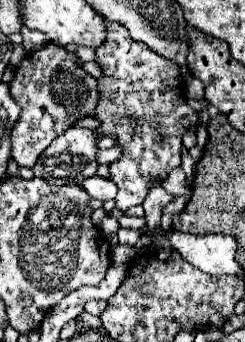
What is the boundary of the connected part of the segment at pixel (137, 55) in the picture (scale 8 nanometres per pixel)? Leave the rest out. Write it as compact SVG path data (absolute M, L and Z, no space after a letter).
M104 19L104 23L106 23L106 39L96 49L96 59L94 59L102 69L102 75L98 77L100 99L96 105L94 119L100 123L96 131L100 135L114 135L116 145L122 149L122 157L116 163L110 163L108 179L114 181L118 187L118 195L114 197L116 209L126 211L128 207L140 205L146 199L148 189L156 179L162 181L164 177L168 177L172 169L182 165L182 135L190 129L196 129L198 113L186 103L186 97L182 95L184 85L180 67L176 63L156 55L144 43L134 41L122 23L114 23L108 19Z

